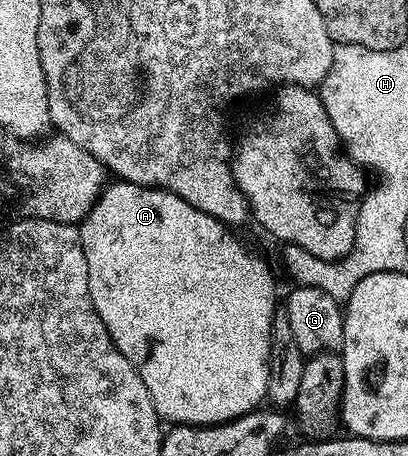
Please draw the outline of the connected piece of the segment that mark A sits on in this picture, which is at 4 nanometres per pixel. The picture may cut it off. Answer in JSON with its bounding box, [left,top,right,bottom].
[78,180,275,426]

